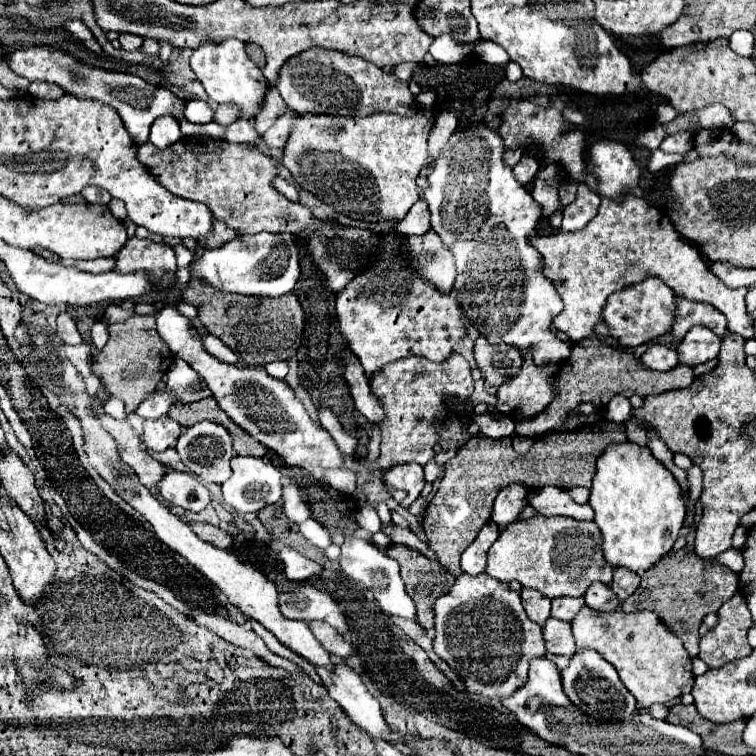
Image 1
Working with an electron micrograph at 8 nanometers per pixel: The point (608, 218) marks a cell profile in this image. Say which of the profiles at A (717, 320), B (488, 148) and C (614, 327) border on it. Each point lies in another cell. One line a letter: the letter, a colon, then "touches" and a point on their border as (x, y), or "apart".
A: touches (709, 304)
B: touches (547, 277)
C: touches (635, 283)

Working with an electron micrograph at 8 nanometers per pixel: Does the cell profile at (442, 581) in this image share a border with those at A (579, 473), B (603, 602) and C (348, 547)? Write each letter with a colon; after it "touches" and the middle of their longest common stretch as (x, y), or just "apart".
A: touches (446, 570)
B: apart
C: touches (401, 577)

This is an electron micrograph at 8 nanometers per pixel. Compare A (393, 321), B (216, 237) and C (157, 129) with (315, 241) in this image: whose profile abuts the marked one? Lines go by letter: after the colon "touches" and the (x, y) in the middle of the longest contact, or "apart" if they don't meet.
A: touches (353, 279)
B: touches (227, 225)
C: touches (165, 147)

